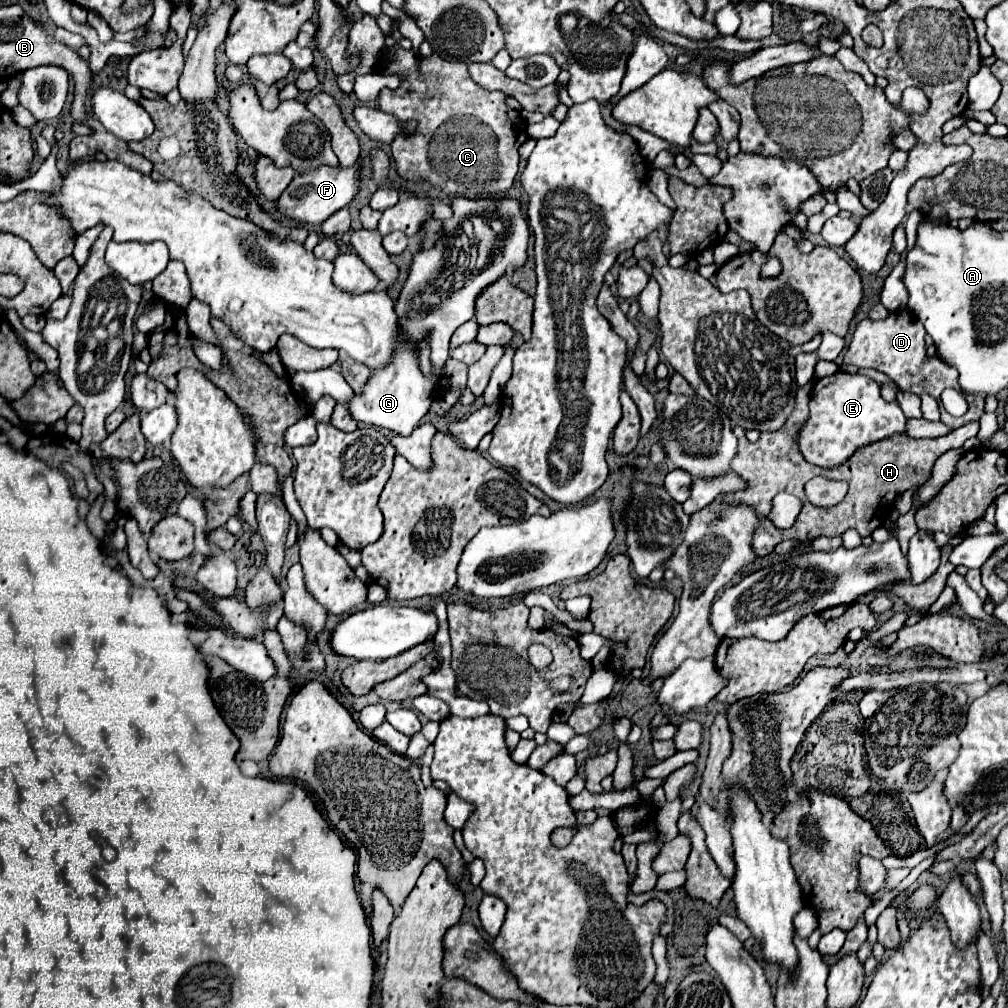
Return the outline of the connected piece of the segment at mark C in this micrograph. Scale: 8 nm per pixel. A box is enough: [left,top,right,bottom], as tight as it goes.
[374,44,528,198]

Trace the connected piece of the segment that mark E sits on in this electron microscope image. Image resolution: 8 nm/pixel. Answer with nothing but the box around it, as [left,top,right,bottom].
[800,372,906,468]

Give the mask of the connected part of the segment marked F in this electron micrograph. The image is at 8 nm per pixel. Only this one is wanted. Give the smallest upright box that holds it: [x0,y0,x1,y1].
[276,166,358,226]

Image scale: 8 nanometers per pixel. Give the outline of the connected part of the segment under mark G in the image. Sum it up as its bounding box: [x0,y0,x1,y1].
[348,344,436,436]

